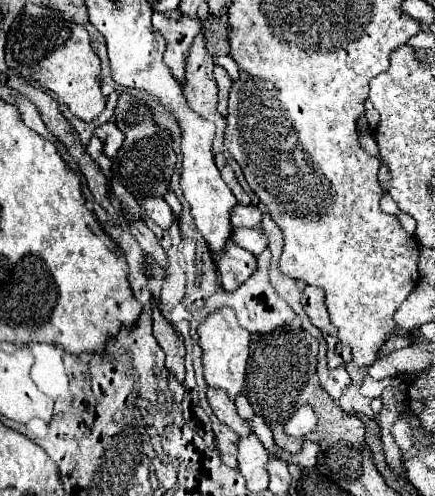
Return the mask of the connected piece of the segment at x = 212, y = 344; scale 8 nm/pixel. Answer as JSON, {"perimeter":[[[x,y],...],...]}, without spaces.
{"perimeter":[[[221,307],[215,309],[203,323],[199,323],[197,335],[199,335],[199,345],[203,349],[203,375],[207,385],[225,389],[233,399],[237,393],[243,391],[245,385],[245,367],[247,367],[249,345],[251,345],[249,331],[245,331],[239,325],[231,307]]]}

